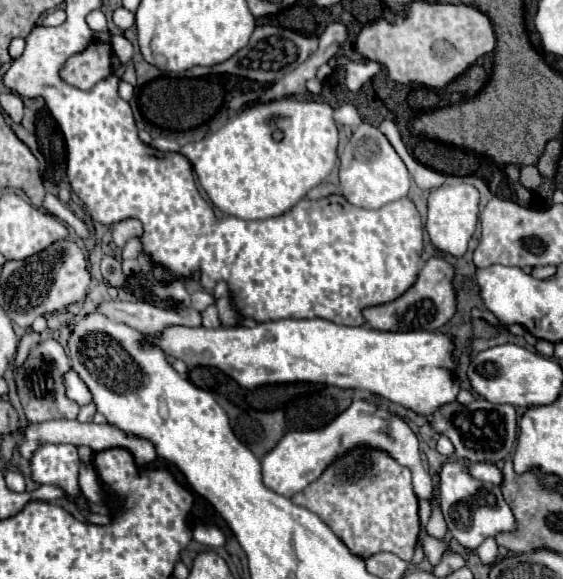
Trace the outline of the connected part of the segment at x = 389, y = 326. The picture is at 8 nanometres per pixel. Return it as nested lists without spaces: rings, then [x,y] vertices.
[[[430,258],[424,268],[420,270],[420,276],[416,284],[402,294],[398,300],[372,306],[364,310],[364,316],[368,324],[376,330],[392,330],[392,332],[406,332],[406,330],[438,330],[444,326],[456,312],[456,290],[454,290],[454,266],[448,264],[444,258]]]

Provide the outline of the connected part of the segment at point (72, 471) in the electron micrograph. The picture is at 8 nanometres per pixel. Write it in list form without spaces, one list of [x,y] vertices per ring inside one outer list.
[[[42,444],[30,456],[30,478],[36,484],[52,484],[64,490],[64,500],[82,498],[78,484],[80,458],[74,444]]]

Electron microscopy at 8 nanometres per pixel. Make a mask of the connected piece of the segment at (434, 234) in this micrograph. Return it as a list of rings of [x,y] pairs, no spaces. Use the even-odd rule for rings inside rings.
[[[454,184],[454,186],[440,186],[430,192],[428,196],[428,220],[426,228],[430,234],[430,240],[436,248],[442,252],[448,252],[452,256],[462,256],[468,248],[468,240],[472,238],[476,226],[478,226],[478,190],[472,184]]]

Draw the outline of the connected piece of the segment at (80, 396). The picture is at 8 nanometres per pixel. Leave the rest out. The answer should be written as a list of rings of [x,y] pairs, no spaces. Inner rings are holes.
[[[70,370],[68,374],[64,374],[64,382],[66,382],[66,394],[68,398],[72,398],[74,402],[78,402],[80,406],[86,406],[92,402],[90,390],[86,388],[86,384],[78,378],[78,374],[74,370]]]

